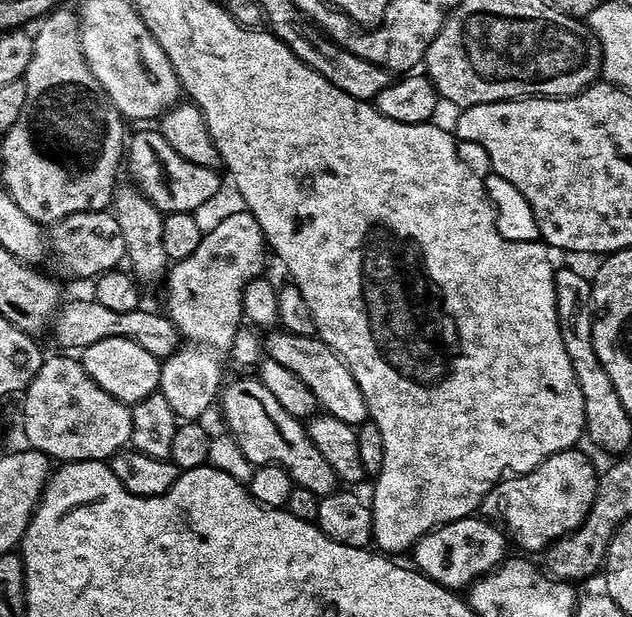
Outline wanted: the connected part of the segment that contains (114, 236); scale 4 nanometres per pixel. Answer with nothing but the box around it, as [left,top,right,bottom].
[50,209,126,279]

